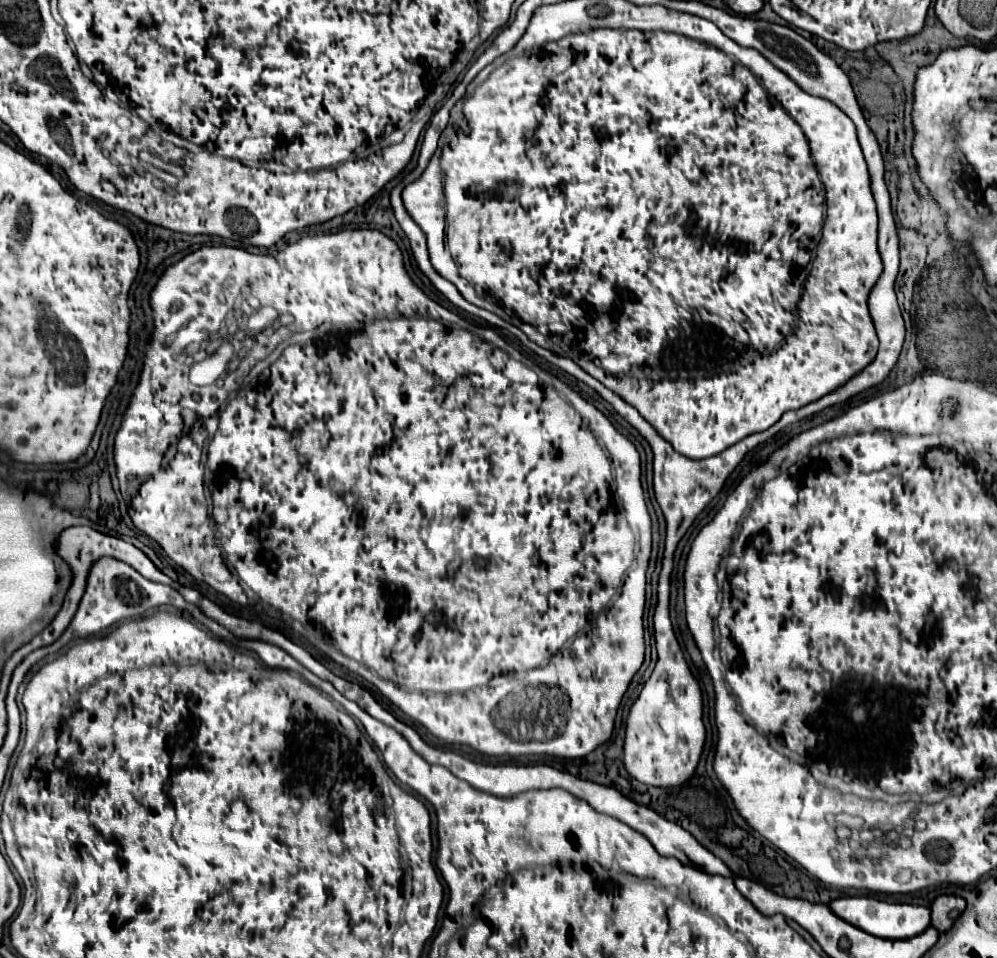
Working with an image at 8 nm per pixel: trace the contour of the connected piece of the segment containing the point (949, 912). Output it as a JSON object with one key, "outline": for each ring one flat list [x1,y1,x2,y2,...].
{"outline":[[939,896,931,906,931,924,939,932,947,932,963,910,965,910,963,898,959,898,959,896]]}

